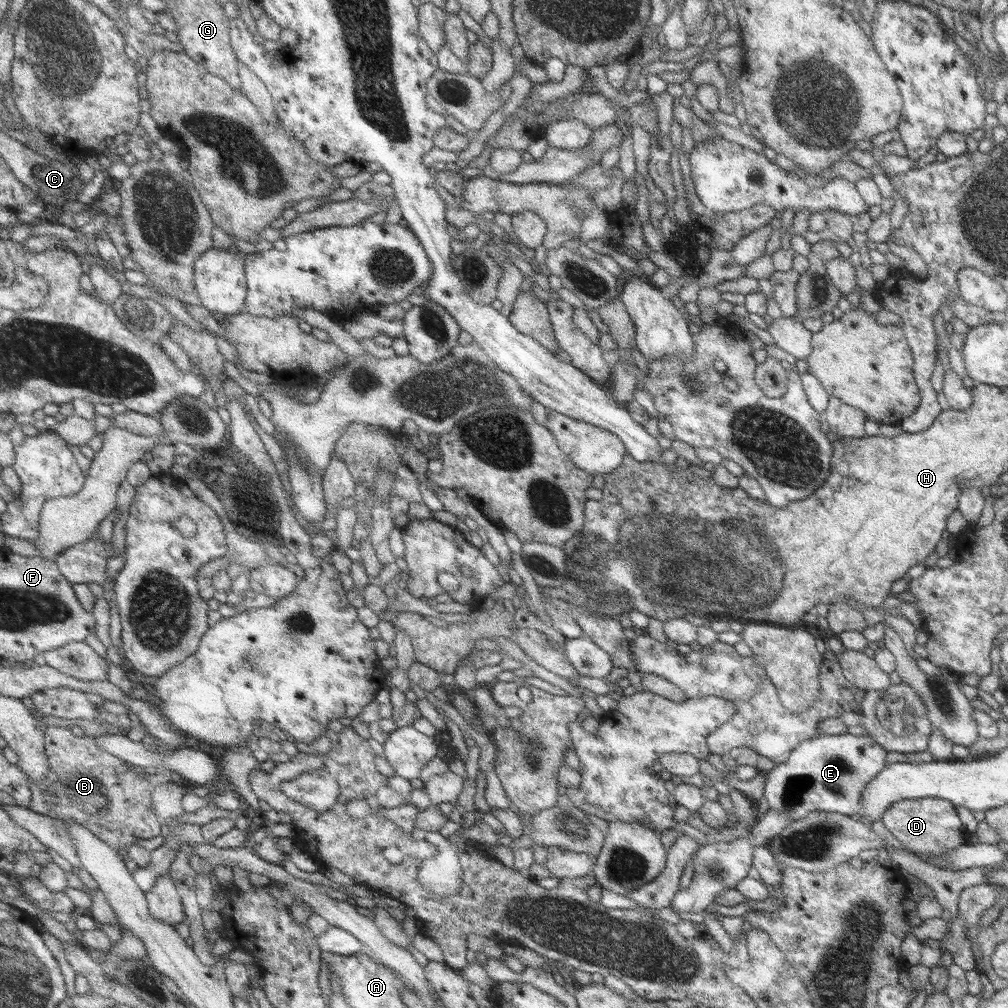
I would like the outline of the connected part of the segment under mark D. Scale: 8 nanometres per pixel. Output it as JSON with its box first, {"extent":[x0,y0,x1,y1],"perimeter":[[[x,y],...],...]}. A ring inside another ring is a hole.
{"extent":[881,799,972,858],"perimeter":[[[906,799],[890,805],[884,812],[881,822],[905,850],[924,854],[928,858],[938,858],[946,852],[954,852],[962,844],[967,844],[972,835],[957,816],[957,808],[946,799]]]}

